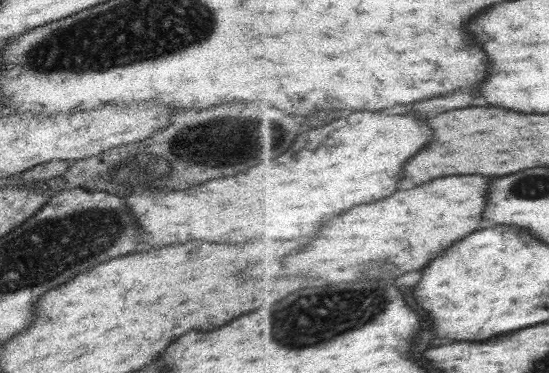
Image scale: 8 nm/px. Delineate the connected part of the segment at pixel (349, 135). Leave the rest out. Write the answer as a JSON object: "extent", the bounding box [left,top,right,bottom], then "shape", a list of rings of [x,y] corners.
{"extent":[123,112,435,248],"shape":[[[355,112],[349,118],[335,120],[317,130],[305,132],[297,138],[293,148],[279,156],[275,164],[263,162],[253,168],[247,168],[241,174],[231,178],[207,180],[203,184],[191,186],[187,190],[175,192],[157,192],[149,194],[129,194],[123,196],[123,203],[135,216],[137,224],[145,232],[143,242],[153,248],[167,244],[183,244],[189,240],[221,242],[221,244],[241,244],[251,238],[273,238],[273,240],[293,240],[303,236],[315,236],[329,220],[349,212],[355,206],[377,202],[389,198],[399,190],[403,182],[403,168],[427,142],[431,142],[435,132],[421,118],[415,118],[413,112],[403,116],[389,116],[383,112]]]}

